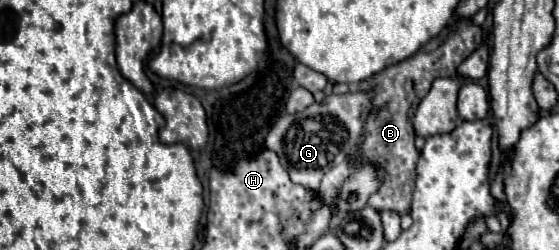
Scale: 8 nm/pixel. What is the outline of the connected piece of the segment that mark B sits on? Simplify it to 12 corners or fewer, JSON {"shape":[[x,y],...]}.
{"shape":[[464,22],[358,84],[374,92],[352,160],[384,170],[374,210],[410,210],[418,150],[412,114],[438,76],[482,44]]}

